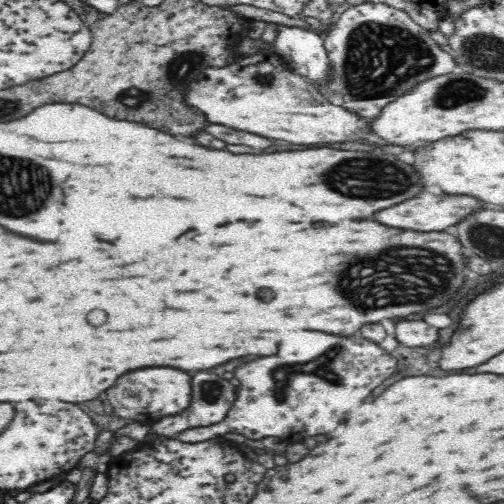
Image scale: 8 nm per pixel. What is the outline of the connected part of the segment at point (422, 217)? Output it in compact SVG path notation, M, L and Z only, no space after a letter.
M424 190L420 198L414 198L406 204L396 204L394 208L380 210L374 214L374 220L382 220L382 224L394 224L394 228L410 228L410 230L420 230L420 232L446 232L458 224L462 224L466 218L474 216L476 210L482 210L484 202L472 198L472 196L452 196L452 194L442 194L434 196Z

